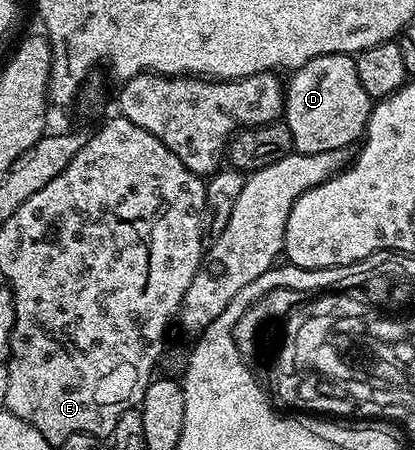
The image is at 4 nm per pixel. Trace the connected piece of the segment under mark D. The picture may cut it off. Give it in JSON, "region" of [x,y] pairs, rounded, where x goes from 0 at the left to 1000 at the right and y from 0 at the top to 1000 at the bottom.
{"region":[[[807,116],[747,129],[696,169],[680,267],[694,278],[711,336],[776,342],[776,333],[846,331],[875,304],[901,224],[872,193],[846,122]]]}

